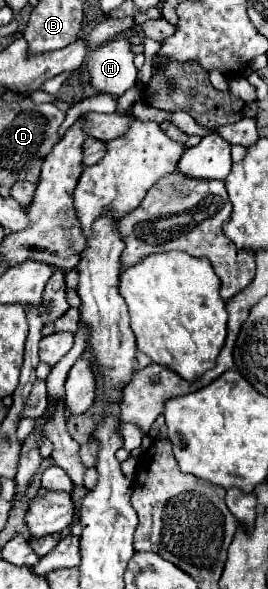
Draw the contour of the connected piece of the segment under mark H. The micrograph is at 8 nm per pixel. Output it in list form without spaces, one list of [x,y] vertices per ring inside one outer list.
[[[130,31],[120,33],[90,53],[86,69],[90,73],[92,85],[98,91],[120,97],[126,89],[136,85],[136,53],[132,51],[128,35]]]

